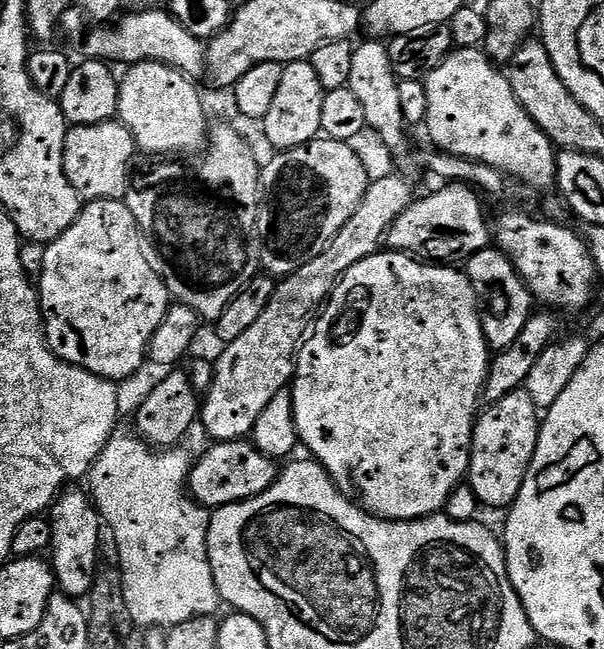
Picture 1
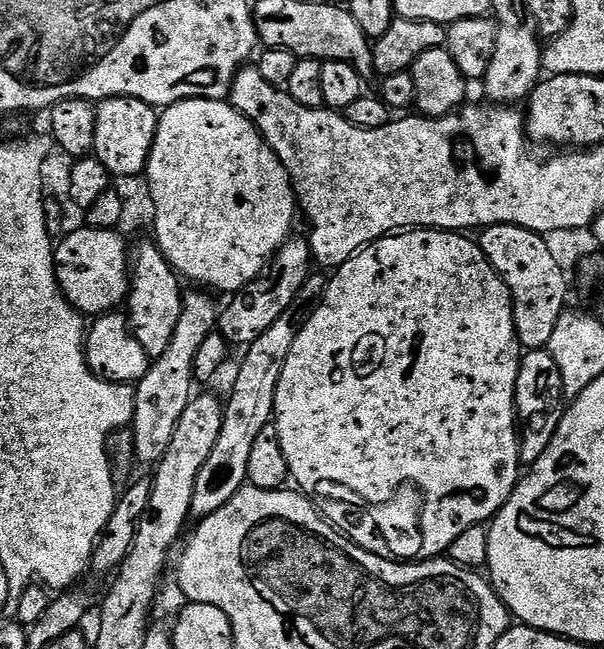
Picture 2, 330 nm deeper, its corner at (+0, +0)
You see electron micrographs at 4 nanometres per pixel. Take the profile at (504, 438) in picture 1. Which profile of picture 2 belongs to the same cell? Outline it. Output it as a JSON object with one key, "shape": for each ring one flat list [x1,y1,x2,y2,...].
{"shape":[[528,350,520,357,518,382,516,383,516,415,522,431,519,433,520,463,530,466,546,454,550,438,558,430,564,416,566,397,562,386,562,374,558,374,558,362,546,350]]}

